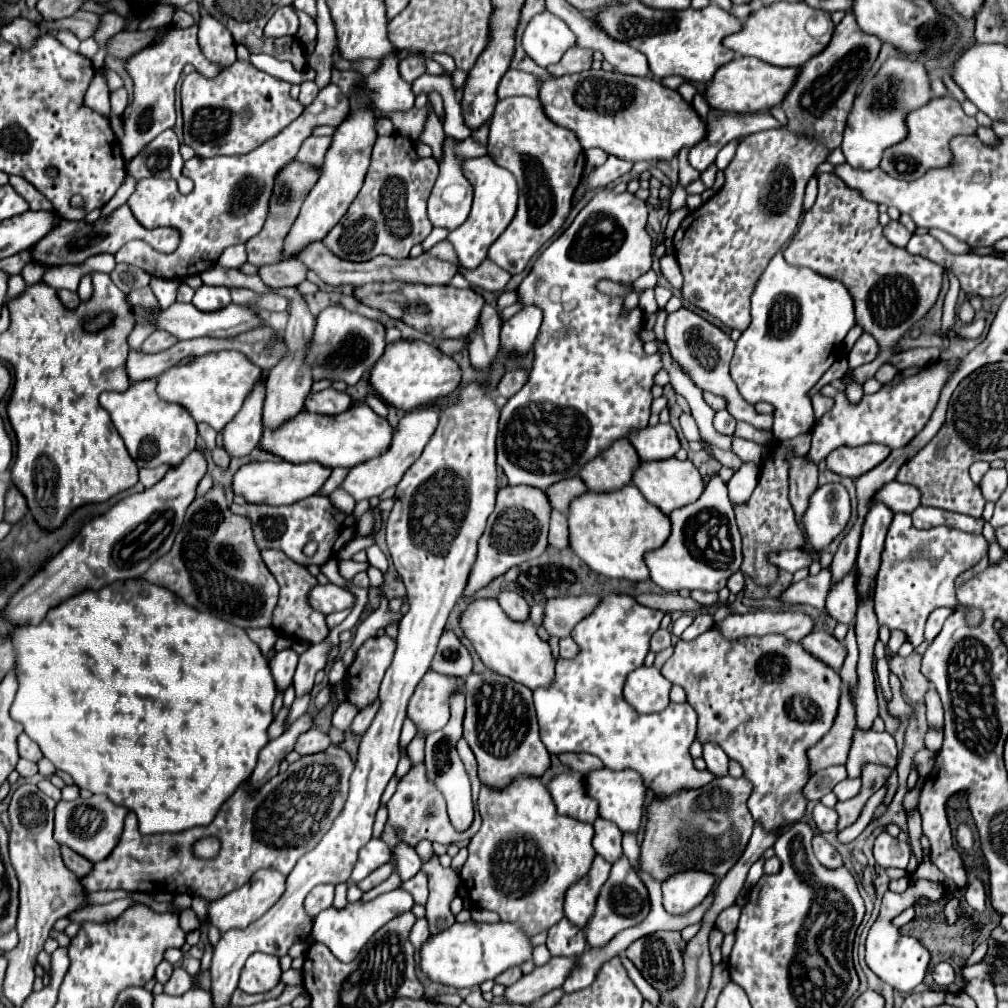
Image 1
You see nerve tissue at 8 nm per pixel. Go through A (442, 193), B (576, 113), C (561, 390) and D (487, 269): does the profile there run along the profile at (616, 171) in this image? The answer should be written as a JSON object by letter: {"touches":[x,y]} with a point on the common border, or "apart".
{"A":"apart","B":{"touches":[621,158]},"C":{"touches":[606,186]},"D":"apart"}

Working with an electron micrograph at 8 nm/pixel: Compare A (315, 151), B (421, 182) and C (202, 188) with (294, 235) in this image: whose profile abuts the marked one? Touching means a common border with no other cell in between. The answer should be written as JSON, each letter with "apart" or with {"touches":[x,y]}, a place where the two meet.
{"A":{"touches":[325,153]},"B":{"touches":[358,190]},"C":{"touches":[346,118]}}

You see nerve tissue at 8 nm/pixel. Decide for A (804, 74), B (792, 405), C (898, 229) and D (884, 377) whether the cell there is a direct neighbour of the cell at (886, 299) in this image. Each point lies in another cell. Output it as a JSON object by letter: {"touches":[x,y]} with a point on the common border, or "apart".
{"A":{"touches":[795,232]},"B":{"touches":[826,277]},"C":{"touches":[889,241]},"D":{"touches":[878,368]}}

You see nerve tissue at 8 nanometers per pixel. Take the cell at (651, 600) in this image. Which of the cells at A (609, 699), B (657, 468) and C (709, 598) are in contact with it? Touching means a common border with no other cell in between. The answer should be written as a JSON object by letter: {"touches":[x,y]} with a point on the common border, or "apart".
{"A":{"touches":[646,606]},"B":"apart","C":{"touches":[696,601]}}

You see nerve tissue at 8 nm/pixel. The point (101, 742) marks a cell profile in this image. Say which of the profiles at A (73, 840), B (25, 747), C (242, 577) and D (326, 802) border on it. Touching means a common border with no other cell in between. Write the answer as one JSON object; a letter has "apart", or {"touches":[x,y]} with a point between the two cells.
{"A":{"touches":[111,801]},"B":{"touches":[35,742]},"C":{"touches":[192,605]},"D":{"touches":[189,827]}}

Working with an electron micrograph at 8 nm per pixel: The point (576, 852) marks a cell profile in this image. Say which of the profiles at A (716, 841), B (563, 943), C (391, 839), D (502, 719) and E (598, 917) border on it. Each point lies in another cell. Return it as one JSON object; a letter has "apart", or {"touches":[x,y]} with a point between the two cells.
{"A":"apart","B":{"touches":[555,923]},"C":{"touches":[478,828]},"D":{"touches":[510,780]},"E":"apart"}

